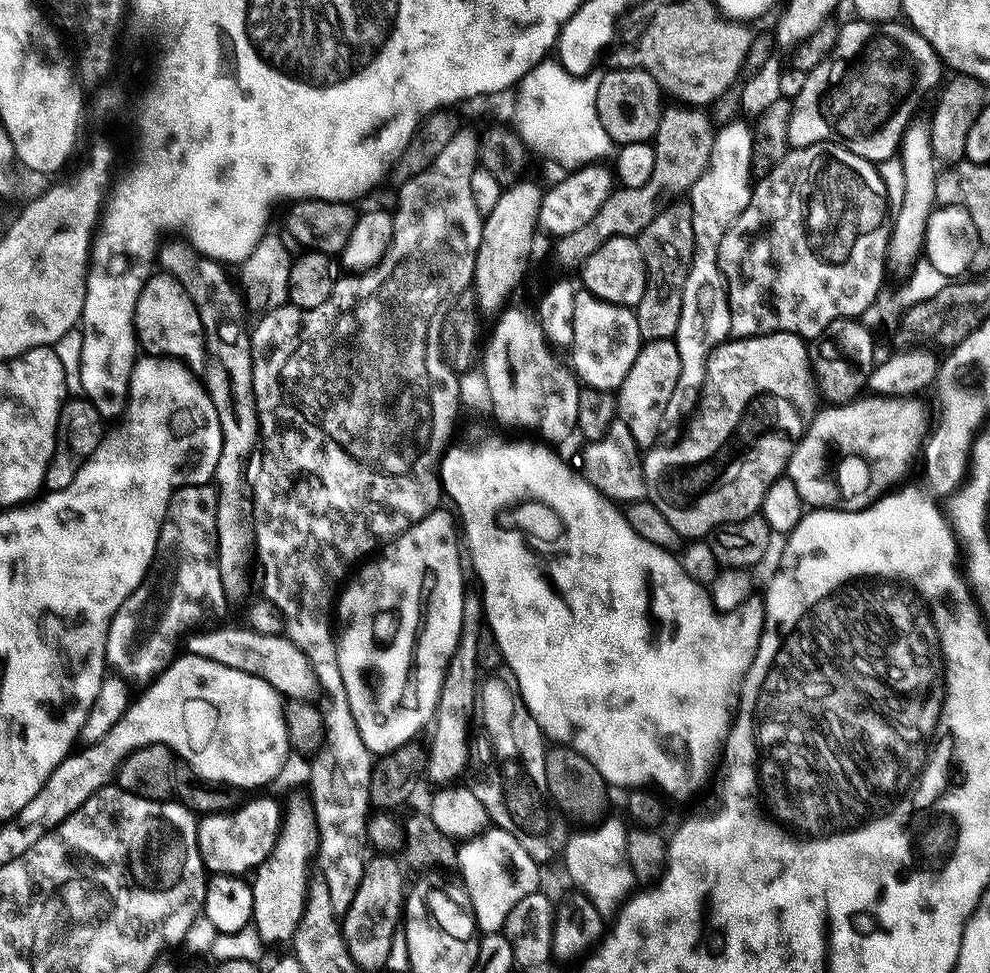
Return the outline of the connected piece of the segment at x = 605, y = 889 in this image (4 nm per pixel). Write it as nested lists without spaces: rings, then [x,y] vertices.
[[[601,819],[595,826],[585,827],[588,828],[585,832],[573,831],[562,851],[562,857],[569,878],[580,887],[577,889],[587,896],[590,902],[594,902],[601,916],[608,918],[619,912],[620,905],[628,899],[633,891],[632,884],[635,885],[637,879],[626,854],[629,825],[620,820],[606,819]]]

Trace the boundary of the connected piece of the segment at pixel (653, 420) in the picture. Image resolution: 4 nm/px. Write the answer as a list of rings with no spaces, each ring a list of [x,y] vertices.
[[[675,339],[671,340],[649,340],[643,345],[634,362],[630,366],[630,374],[626,374],[626,382],[618,389],[615,397],[619,419],[626,422],[630,434],[634,438],[636,447],[641,450],[653,448],[661,439],[660,431],[664,428],[664,415],[668,412],[668,407],[672,404],[672,395],[676,392],[676,383],[680,380],[680,352]]]

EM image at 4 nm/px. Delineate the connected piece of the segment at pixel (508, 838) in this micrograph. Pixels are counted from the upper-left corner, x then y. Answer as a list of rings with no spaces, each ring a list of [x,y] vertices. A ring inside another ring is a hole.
[[[489,827],[458,848],[459,879],[468,891],[472,913],[481,933],[499,932],[505,927],[507,915],[526,895],[541,887],[541,865],[523,848],[522,842],[503,827]]]

